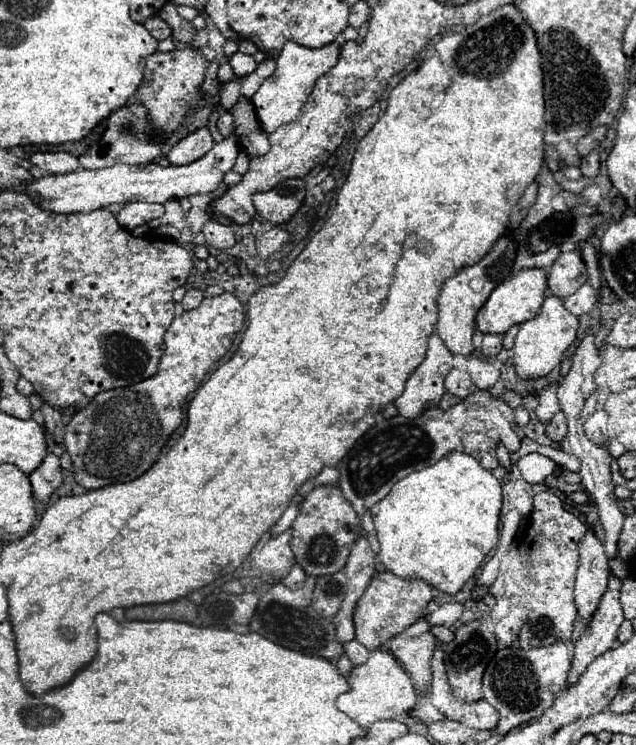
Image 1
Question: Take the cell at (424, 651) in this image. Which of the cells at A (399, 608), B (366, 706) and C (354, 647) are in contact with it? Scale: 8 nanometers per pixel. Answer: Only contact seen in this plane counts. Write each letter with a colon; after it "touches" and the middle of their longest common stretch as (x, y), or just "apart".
A: touches (391, 636)
B: touches (405, 668)
C: apart

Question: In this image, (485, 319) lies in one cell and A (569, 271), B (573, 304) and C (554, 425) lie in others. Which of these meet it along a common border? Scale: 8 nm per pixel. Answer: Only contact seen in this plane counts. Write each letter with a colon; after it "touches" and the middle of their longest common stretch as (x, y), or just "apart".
A: touches (547, 280)
B: apart
C: apart

